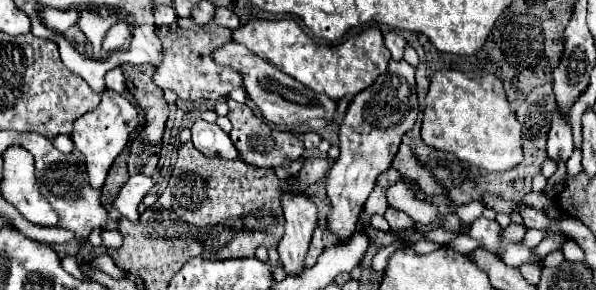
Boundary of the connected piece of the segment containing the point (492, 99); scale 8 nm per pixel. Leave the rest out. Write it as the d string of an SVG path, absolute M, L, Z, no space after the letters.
M437 71L427 93L421 137L429 147L449 151L485 171L507 171L523 161L521 125L509 107L503 83L495 75L469 79L459 71Z

